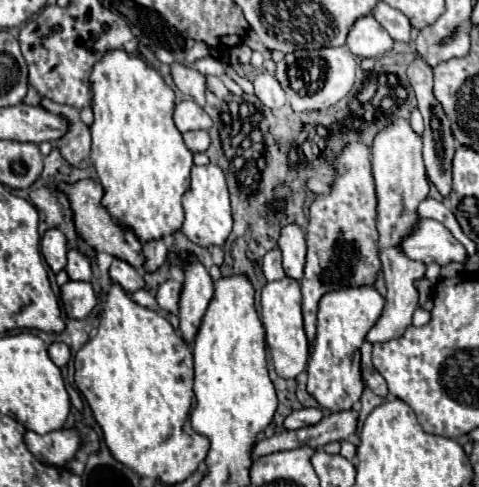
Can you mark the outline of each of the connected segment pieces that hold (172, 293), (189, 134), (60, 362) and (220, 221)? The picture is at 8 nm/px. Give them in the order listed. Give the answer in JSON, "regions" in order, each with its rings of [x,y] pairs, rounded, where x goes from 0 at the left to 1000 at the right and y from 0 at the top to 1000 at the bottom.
{"regions":[[[[347,577],[326,598],[326,622],[334,634],[372,647],[372,598],[380,593],[380,581],[372,577]]],[[[388,269],[384,277],[384,294],[388,302],[401,310],[401,314],[426,314],[438,298],[438,281],[434,281],[434,269]]],[[[109,704],[100,713],[100,725],[104,725],[104,737],[121,749],[121,754],[134,754],[142,741],[146,741],[146,713],[138,704]]],[[[426,339],[426,343],[401,343],[397,359],[397,384],[380,400],[380,425],[388,437],[388,450],[380,458],[380,478],[409,503],[468,503],[484,474],[484,433],[480,433],[480,409],[476,409],[476,384],[468,351],[455,339]]]]}

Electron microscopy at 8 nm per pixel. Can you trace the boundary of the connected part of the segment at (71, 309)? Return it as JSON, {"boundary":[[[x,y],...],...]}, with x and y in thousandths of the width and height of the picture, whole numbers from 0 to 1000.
{"boundary":[[[142,577],[125,593],[125,614],[134,626],[134,639],[146,655],[175,655],[192,643],[200,630],[200,602],[188,581],[154,581]]]}

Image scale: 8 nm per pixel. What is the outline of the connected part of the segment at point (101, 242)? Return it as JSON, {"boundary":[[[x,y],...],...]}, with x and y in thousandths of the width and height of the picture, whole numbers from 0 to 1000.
{"boundary":[[[175,368],[175,372],[163,372],[154,380],[121,376],[121,388],[134,392],[142,400],[142,409],[146,409],[146,421],[150,421],[150,433],[154,433],[154,462],[159,462],[159,474],[163,474],[171,495],[180,495],[205,520],[225,520],[234,528],[246,528],[246,532],[271,540],[284,552],[292,552],[301,544],[296,495],[284,487],[284,478],[271,466],[263,466],[263,462],[246,466],[242,454],[230,446],[230,437],[213,421],[217,384],[205,372]]]}

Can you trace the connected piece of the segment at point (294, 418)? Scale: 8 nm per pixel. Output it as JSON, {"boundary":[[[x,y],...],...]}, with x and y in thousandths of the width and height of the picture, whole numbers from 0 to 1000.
{"boundary":[[[622,840],[622,844],[610,844],[597,860],[593,860],[593,881],[626,881],[626,877],[639,877],[639,873],[656,873],[672,860],[672,844],[668,840]]]}

